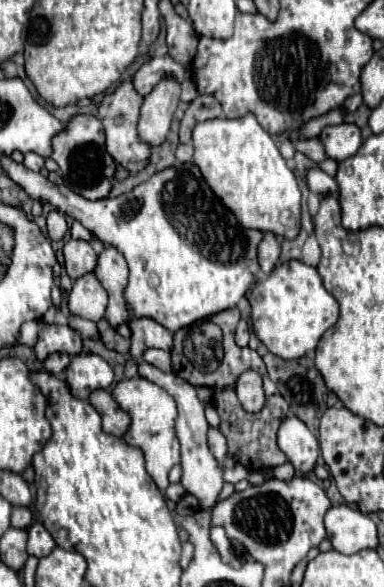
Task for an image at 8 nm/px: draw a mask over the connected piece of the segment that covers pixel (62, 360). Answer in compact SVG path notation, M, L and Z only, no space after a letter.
M52 353L44 359L44 371L52 373L52 375L60 375L66 365L70 363L70 355L64 355L64 353Z

